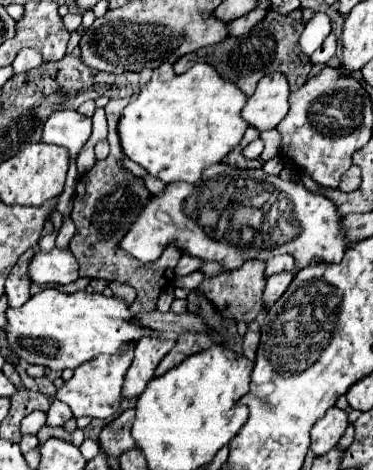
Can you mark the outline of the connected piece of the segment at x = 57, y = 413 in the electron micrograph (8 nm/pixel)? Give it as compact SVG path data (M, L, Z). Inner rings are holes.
M53 401L51 403L51 407L49 407L49 411L47 411L47 425L51 425L51 427L59 427L59 425L63 425L69 417L67 415L71 415L71 409L65 405L65 403L61 403L61 401Z

